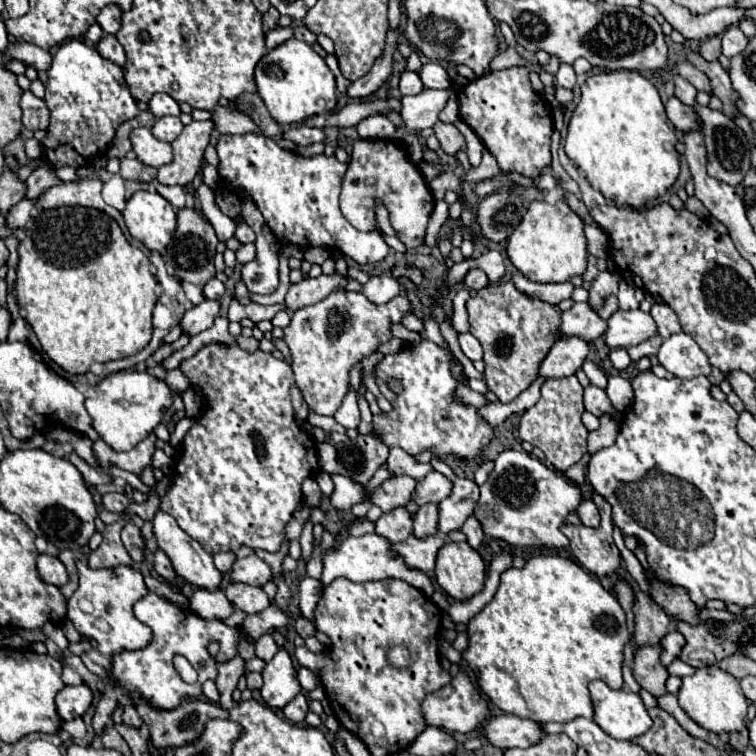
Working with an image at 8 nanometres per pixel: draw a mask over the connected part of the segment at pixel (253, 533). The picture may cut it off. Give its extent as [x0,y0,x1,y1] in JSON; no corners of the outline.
[160,342,320,554]

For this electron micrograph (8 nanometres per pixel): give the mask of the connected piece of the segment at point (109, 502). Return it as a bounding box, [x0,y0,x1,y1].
[102,492,130,514]

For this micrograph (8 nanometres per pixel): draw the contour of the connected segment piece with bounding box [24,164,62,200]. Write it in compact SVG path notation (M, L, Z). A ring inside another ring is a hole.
M42 164L38 170L34 170L34 172L28 176L28 180L26 180L24 184L26 184L26 196L24 196L24 198L36 200L36 198L42 196L50 186L62 184L62 182L54 176L54 172L52 172L52 168L48 168L48 164Z

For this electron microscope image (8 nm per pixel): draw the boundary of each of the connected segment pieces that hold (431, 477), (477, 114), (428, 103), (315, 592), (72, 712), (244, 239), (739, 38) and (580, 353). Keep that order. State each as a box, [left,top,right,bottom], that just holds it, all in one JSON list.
[[404,470,452,516],[458,66,554,180],[392,90,456,162],[300,578,322,620],[56,686,92,720],[234,222,256,244],[722,24,748,58],[538,338,590,380]]

